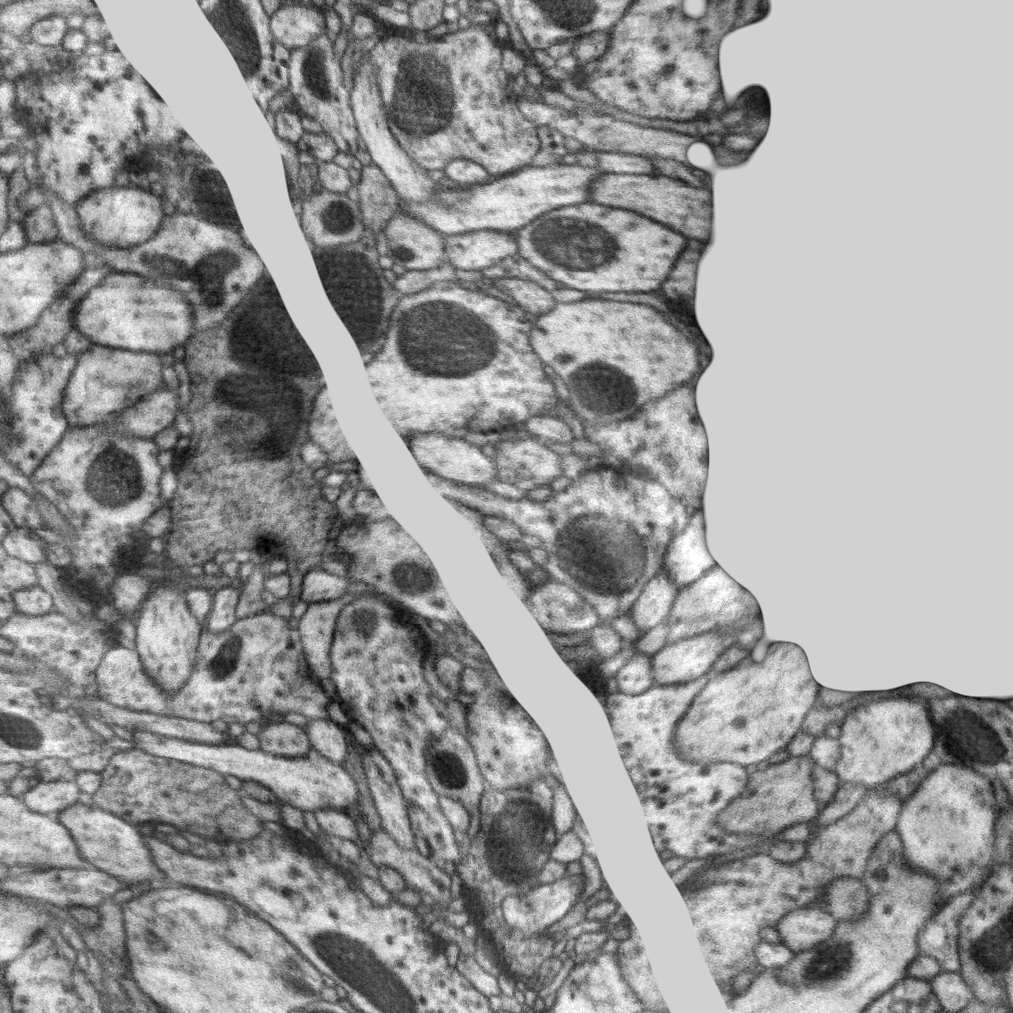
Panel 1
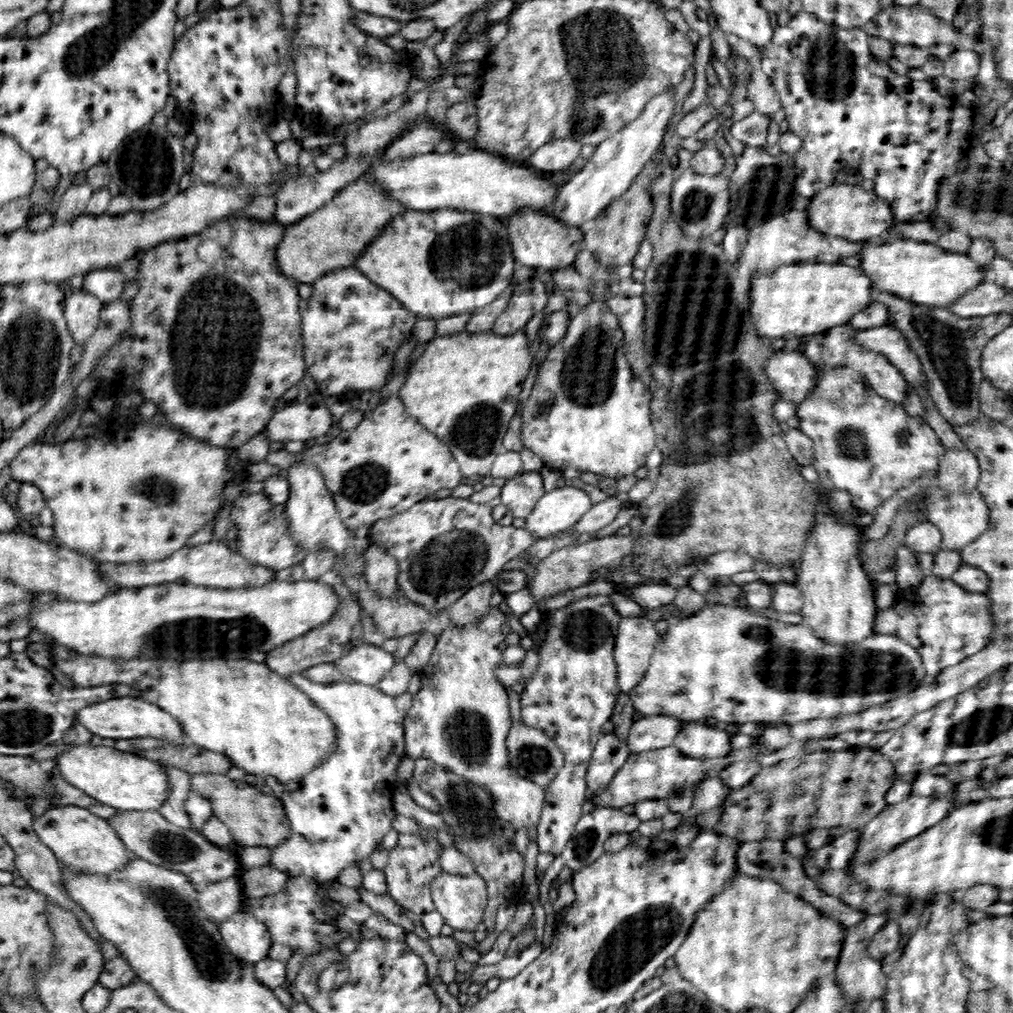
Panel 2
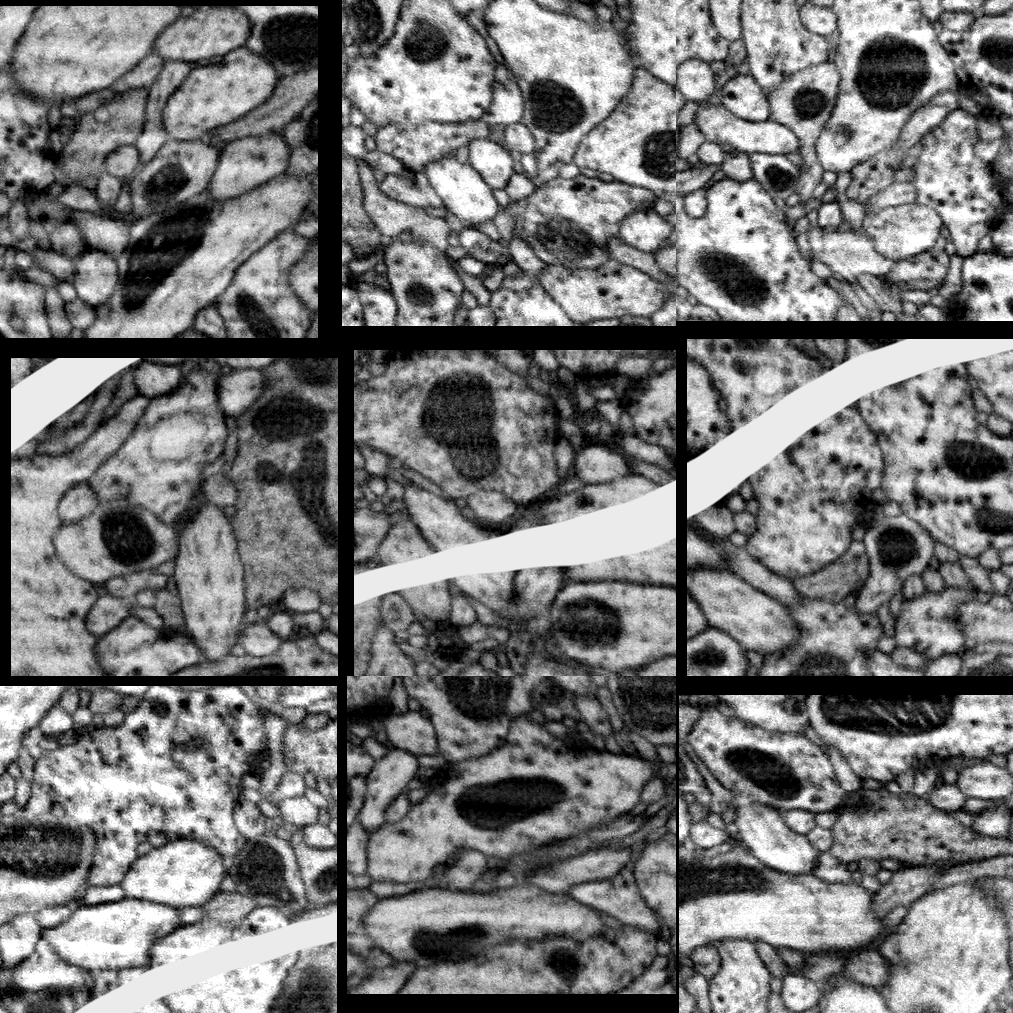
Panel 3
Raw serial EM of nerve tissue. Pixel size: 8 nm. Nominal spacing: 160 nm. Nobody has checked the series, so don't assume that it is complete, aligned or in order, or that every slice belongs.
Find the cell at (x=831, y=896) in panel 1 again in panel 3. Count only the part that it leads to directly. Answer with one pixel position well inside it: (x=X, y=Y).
(x=101, y=231)

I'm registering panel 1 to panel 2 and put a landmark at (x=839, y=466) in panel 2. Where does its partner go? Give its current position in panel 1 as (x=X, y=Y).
(x=133, y=493)

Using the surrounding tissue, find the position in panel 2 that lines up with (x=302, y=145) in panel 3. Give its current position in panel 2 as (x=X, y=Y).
(x=8, y=811)

